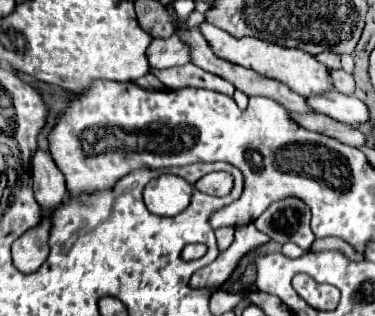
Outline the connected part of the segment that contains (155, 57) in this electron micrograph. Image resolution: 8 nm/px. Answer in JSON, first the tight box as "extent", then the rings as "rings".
{"extent":[146,34,192,70],"rings":[[[172,34],[168,40],[154,38],[150,48],[146,50],[150,66],[156,70],[182,66],[192,62],[190,58],[190,46],[180,38],[180,34]]]}

